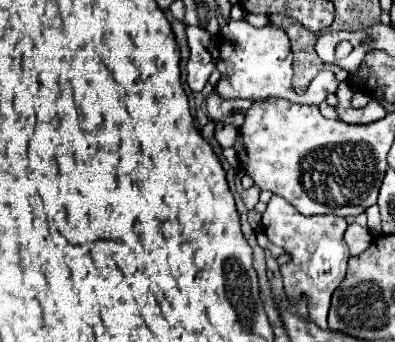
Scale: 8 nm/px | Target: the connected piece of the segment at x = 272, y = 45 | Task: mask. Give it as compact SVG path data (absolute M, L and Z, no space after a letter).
M230 20L220 30L220 60L218 60L220 80L216 84L216 92L224 100L234 98L248 98L248 100L268 100L272 98L284 98L296 104L320 104L326 100L328 94L334 94L338 88L338 82L330 70L324 70L318 74L308 90L304 94L294 92L292 88L292 52L290 52L290 40L284 30L276 26L264 26L254 28L246 20L234 22Z

